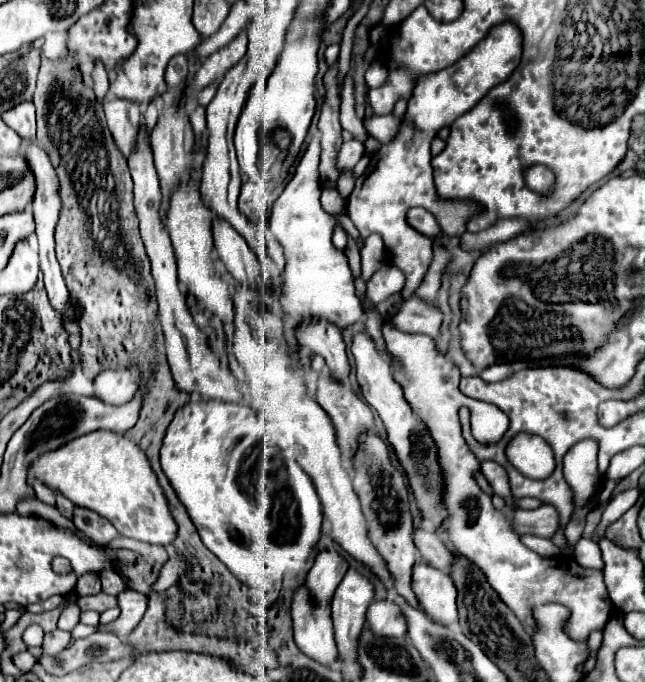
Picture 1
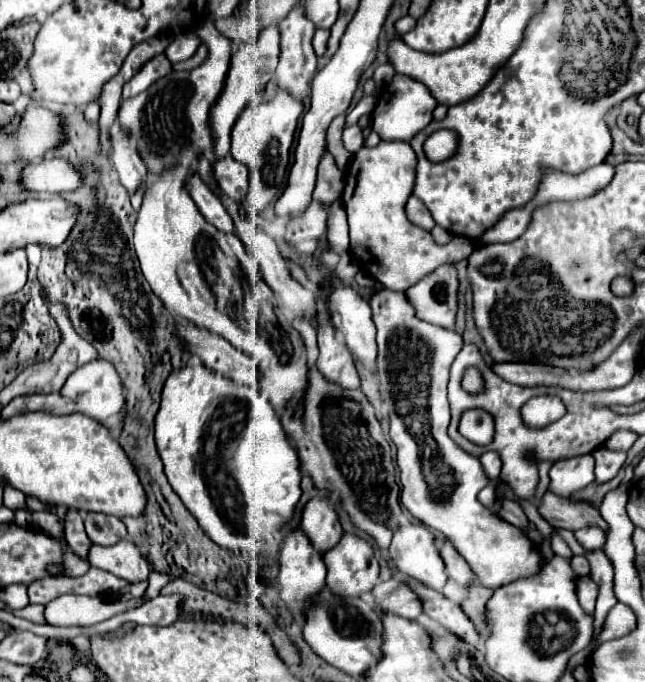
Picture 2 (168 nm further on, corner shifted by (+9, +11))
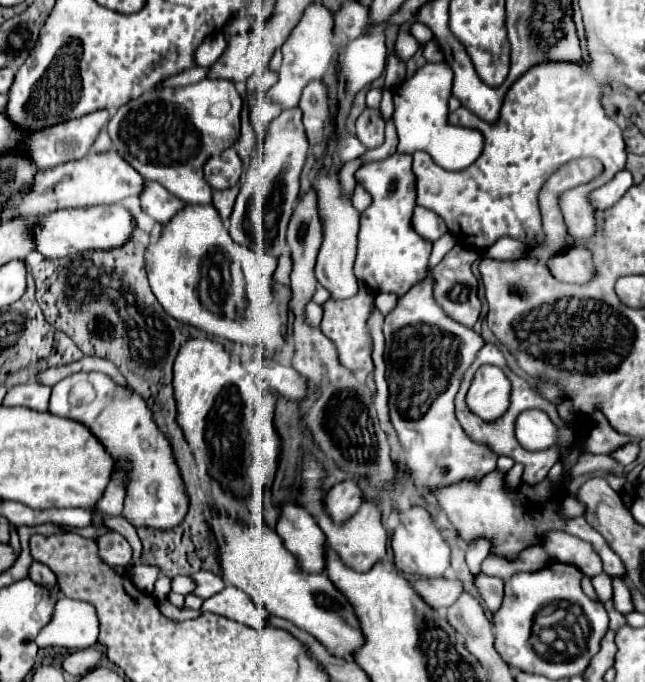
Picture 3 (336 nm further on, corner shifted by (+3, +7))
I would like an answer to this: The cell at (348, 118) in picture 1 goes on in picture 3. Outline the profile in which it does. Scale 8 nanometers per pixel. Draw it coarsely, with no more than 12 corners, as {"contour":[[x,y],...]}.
{"contour":[[356,185],[352,204],[363,212],[371,204],[370,194]]}

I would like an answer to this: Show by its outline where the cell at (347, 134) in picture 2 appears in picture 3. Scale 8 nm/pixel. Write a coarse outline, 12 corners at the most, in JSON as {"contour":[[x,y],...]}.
{"contour":[[365,109],[355,135],[367,149],[383,143],[385,121],[377,109]]}

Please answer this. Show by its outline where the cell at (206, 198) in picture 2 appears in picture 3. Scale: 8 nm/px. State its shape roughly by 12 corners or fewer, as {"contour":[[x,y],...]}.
{"contour":[[233,81],[161,87],[117,109],[115,151],[189,205],[239,139]]}

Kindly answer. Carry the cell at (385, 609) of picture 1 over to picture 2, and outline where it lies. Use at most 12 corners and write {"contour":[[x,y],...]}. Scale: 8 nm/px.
{"contour":[[393,577],[375,585],[379,611],[405,619],[423,615],[421,599]]}

